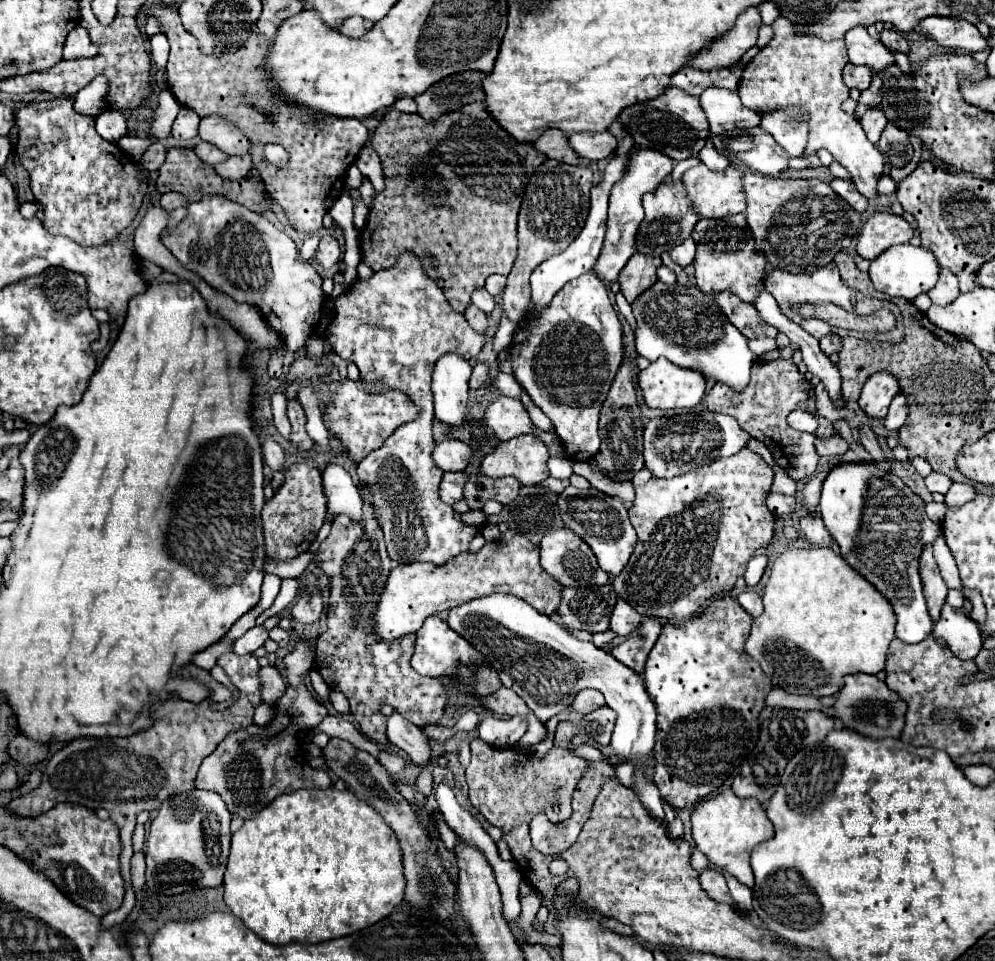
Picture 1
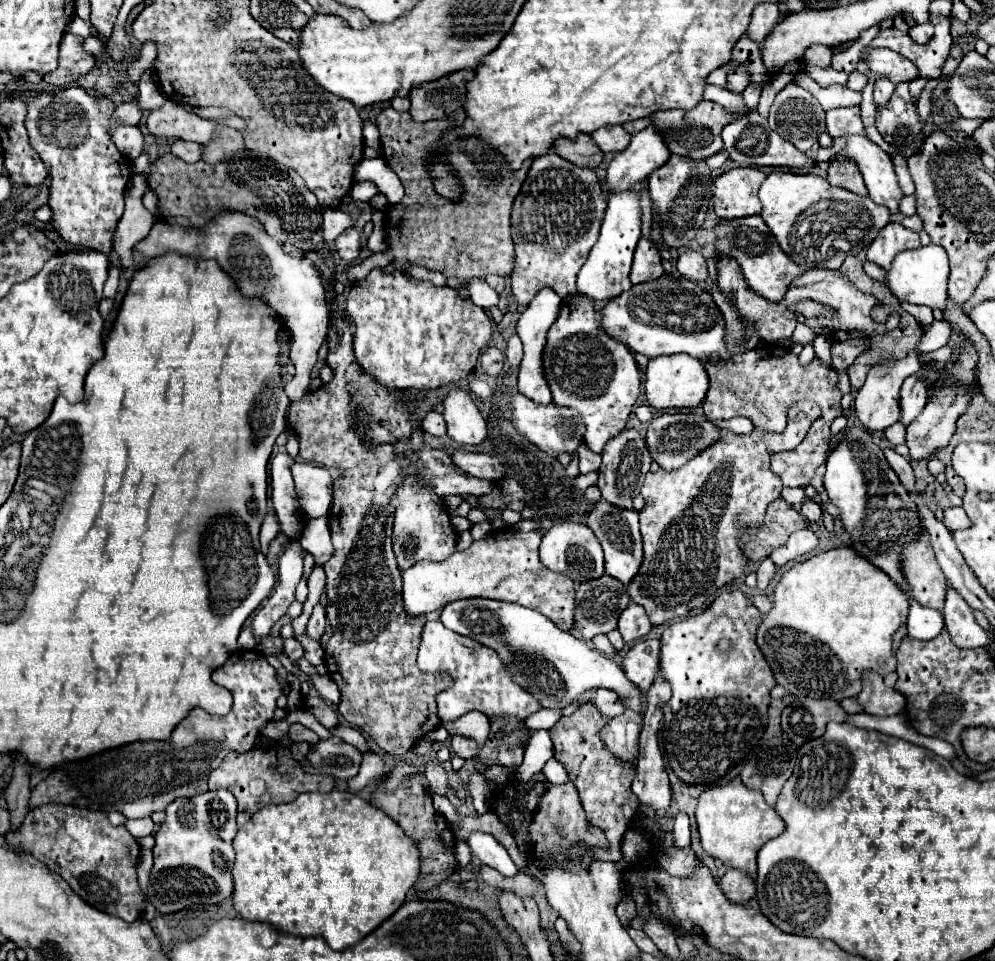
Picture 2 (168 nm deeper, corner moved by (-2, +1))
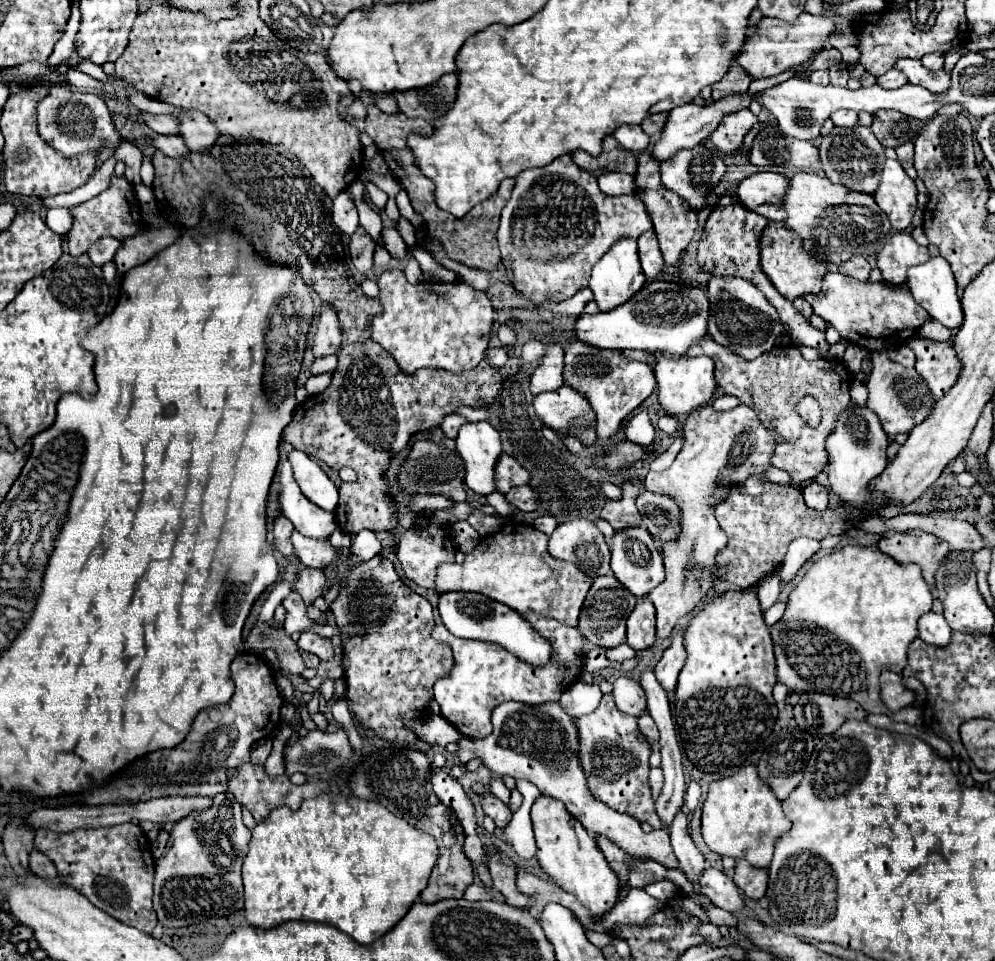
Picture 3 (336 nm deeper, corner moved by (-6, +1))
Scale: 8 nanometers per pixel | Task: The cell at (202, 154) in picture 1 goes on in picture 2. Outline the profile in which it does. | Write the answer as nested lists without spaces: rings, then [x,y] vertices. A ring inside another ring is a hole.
[[[175,140],[171,146],[171,152],[185,162],[199,162],[203,158],[203,144],[187,142],[187,140]]]

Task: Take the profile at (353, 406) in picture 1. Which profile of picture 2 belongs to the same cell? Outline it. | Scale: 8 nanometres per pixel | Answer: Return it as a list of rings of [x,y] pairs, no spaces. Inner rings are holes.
[[[429,410],[425,416],[423,416],[423,422],[421,422],[421,428],[429,434],[435,434],[435,436],[443,436],[445,434],[445,420],[439,412],[435,410]]]

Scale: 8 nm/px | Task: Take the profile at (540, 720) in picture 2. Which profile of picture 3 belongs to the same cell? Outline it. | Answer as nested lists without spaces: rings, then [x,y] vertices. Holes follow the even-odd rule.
[[[577,680],[575,684],[571,684],[571,688],[567,692],[563,692],[559,702],[569,716],[579,718],[583,714],[593,712],[599,706],[601,696],[603,694],[597,684],[587,684],[583,680]]]

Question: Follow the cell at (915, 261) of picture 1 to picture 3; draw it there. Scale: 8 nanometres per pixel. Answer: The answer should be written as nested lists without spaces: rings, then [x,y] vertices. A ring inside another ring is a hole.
[[[937,256],[909,268],[907,286],[933,320],[939,320],[947,328],[959,328],[963,324],[957,282],[947,260]]]

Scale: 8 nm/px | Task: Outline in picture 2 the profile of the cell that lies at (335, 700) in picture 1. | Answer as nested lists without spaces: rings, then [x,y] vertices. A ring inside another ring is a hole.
[[[317,676],[317,678],[313,678],[311,682],[313,682],[313,686],[317,688],[317,692],[319,692],[325,700],[329,700],[329,702],[333,702],[333,704],[339,704],[341,694],[339,694],[337,684],[335,684],[331,678],[327,678],[327,676]]]

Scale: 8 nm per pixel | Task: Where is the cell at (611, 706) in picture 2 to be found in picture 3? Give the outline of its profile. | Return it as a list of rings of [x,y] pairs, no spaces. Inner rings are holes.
[[[617,678],[613,696],[617,708],[629,716],[641,716],[647,710],[645,692],[641,684],[633,678]]]

